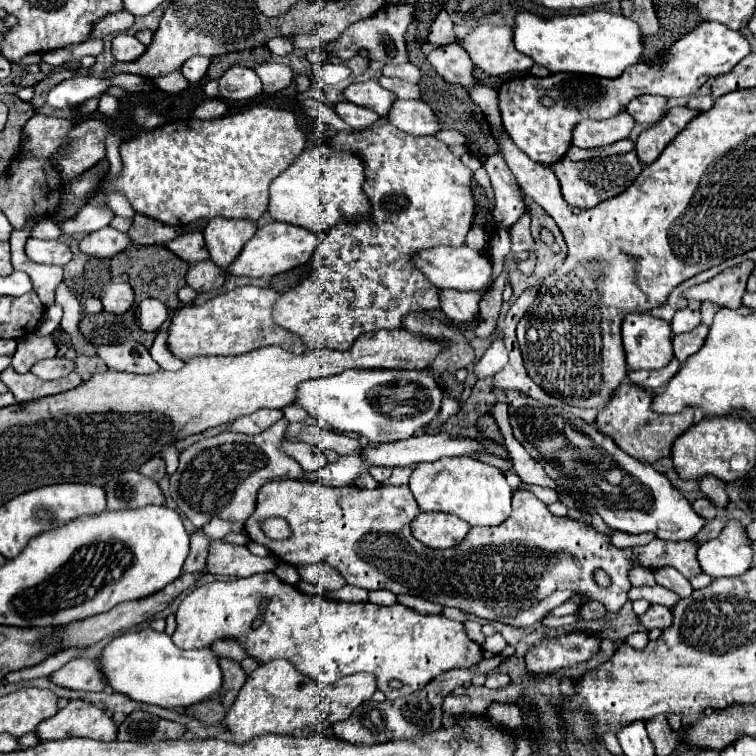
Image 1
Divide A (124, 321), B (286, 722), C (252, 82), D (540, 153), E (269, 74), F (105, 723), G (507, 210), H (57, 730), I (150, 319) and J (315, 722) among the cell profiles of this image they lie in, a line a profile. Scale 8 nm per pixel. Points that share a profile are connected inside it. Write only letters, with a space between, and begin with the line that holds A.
A
B J
C
D
E
F H
G
I

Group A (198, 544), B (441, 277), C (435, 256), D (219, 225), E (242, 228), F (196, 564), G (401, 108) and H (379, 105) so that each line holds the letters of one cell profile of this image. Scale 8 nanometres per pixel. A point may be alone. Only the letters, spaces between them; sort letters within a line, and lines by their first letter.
A F
B C
D E
G
H

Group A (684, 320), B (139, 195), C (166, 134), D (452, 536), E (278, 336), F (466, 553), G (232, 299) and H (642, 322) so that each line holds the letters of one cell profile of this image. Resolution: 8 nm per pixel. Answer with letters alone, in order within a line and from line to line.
A
B C
D
E G
F
H

